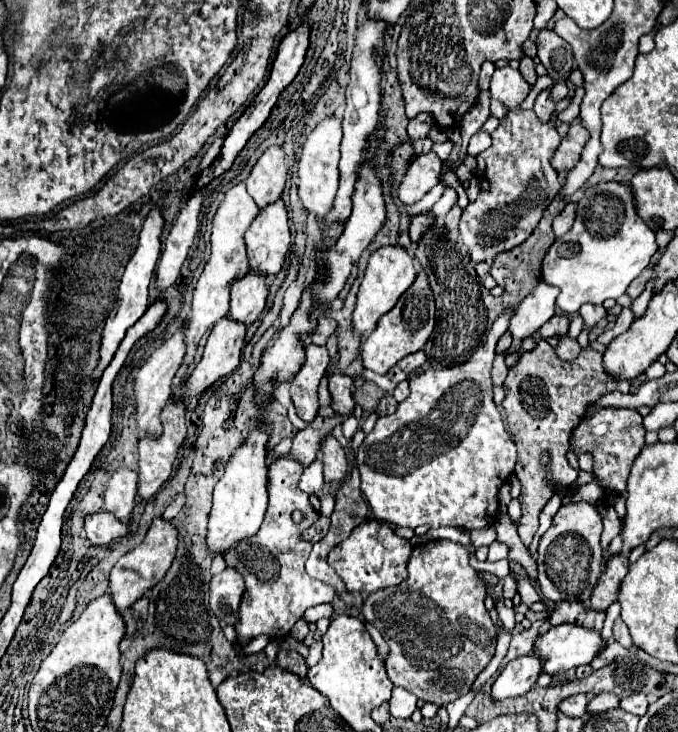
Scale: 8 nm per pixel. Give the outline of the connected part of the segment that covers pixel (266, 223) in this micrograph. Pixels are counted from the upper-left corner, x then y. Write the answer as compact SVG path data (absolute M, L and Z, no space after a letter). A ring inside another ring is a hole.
M281 199L259 211L245 233L245 243L251 269L259 269L267 275L277 275L281 271L291 247L287 209Z

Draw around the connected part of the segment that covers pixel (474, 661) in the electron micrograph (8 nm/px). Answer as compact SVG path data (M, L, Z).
M435 539L415 545L407 565L407 573L409 575L403 583L371 593L365 599L361 611L363 617L381 631L389 645L389 655L385 663L387 675L393 681L393 685L407 689L421 701L447 705L463 697L471 689L475 677L493 659L497 627L493 625L485 609L487 587L469 565L467 549L447 539Z

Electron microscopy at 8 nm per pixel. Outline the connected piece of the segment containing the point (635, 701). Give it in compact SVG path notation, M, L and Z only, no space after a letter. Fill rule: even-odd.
M637 693L637 695L629 695L629 697L623 697L619 707L623 711L629 711L629 713L635 713L635 715L645 715L647 711L647 697L643 693Z

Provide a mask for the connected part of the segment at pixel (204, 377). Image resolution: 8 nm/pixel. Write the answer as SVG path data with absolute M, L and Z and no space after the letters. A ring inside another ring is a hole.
M223 317L221 321L215 323L209 339L207 339L207 345L205 345L205 351L203 351L203 357L201 357L201 363L195 367L195 371L191 373L189 381L183 385L183 403L185 399L189 397L189 403L185 405L187 409L193 409L199 401L199 395L211 385L215 383L217 379L221 379L223 375L229 375L241 361L241 349L245 347L245 335L247 335L247 325L241 325L239 321L229 321L229 317Z

